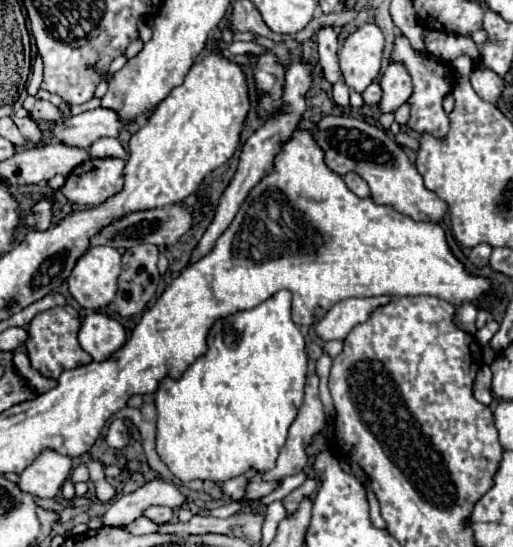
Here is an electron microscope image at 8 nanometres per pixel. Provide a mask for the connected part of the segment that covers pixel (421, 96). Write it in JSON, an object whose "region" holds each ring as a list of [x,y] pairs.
{"region":[[[397,35],[395,37],[395,47],[393,47],[393,59],[403,59],[403,63],[407,63],[407,71],[413,79],[413,95],[409,99],[411,103],[411,119],[409,119],[409,127],[415,129],[417,133],[431,133],[439,139],[443,139],[449,131],[449,119],[447,119],[447,113],[443,111],[441,103],[443,103],[443,97],[453,89],[455,85],[455,73],[453,73],[453,67],[441,59],[435,59],[433,55],[425,55],[425,53],[417,53],[411,49],[409,41],[405,35]]]}

